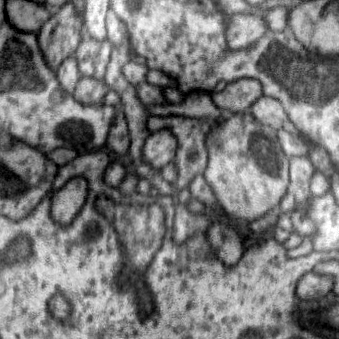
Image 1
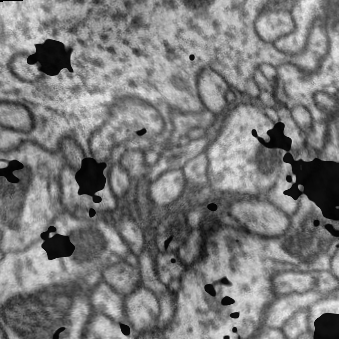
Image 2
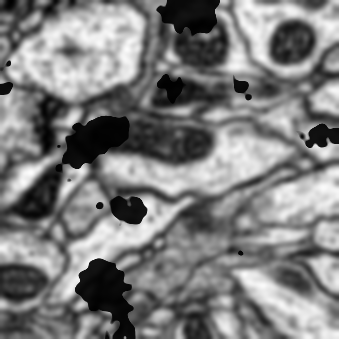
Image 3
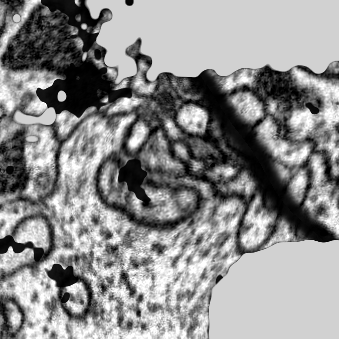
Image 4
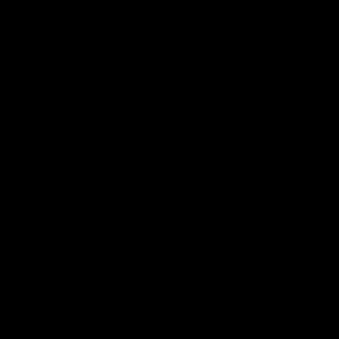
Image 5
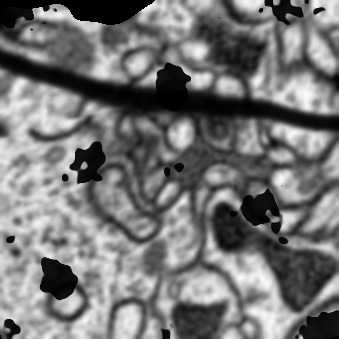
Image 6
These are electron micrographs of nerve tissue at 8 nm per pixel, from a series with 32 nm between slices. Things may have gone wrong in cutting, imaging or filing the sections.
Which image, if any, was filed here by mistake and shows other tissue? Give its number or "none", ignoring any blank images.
3

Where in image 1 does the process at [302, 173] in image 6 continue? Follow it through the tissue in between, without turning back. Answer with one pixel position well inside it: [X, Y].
[92, 57]

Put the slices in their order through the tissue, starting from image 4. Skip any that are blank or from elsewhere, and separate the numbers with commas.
4, 6, 2, 1

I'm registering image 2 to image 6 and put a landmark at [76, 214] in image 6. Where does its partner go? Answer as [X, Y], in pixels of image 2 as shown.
[115, 87]

